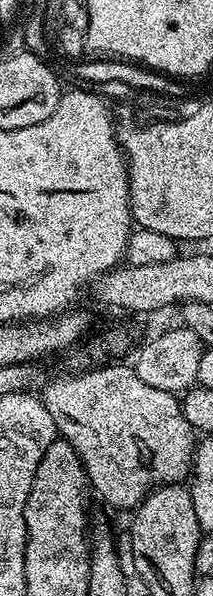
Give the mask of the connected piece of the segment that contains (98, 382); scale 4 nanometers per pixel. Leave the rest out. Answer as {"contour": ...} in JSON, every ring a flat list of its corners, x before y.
{"contour":[[104,364,52,382,50,379,42,387,41,397,49,416,53,416,58,437,68,442,83,461,90,489,109,505,131,512,151,493,153,484,179,484,192,473,197,432,185,418,183,403,176,395,145,384,130,365,119,365,123,364]]}

